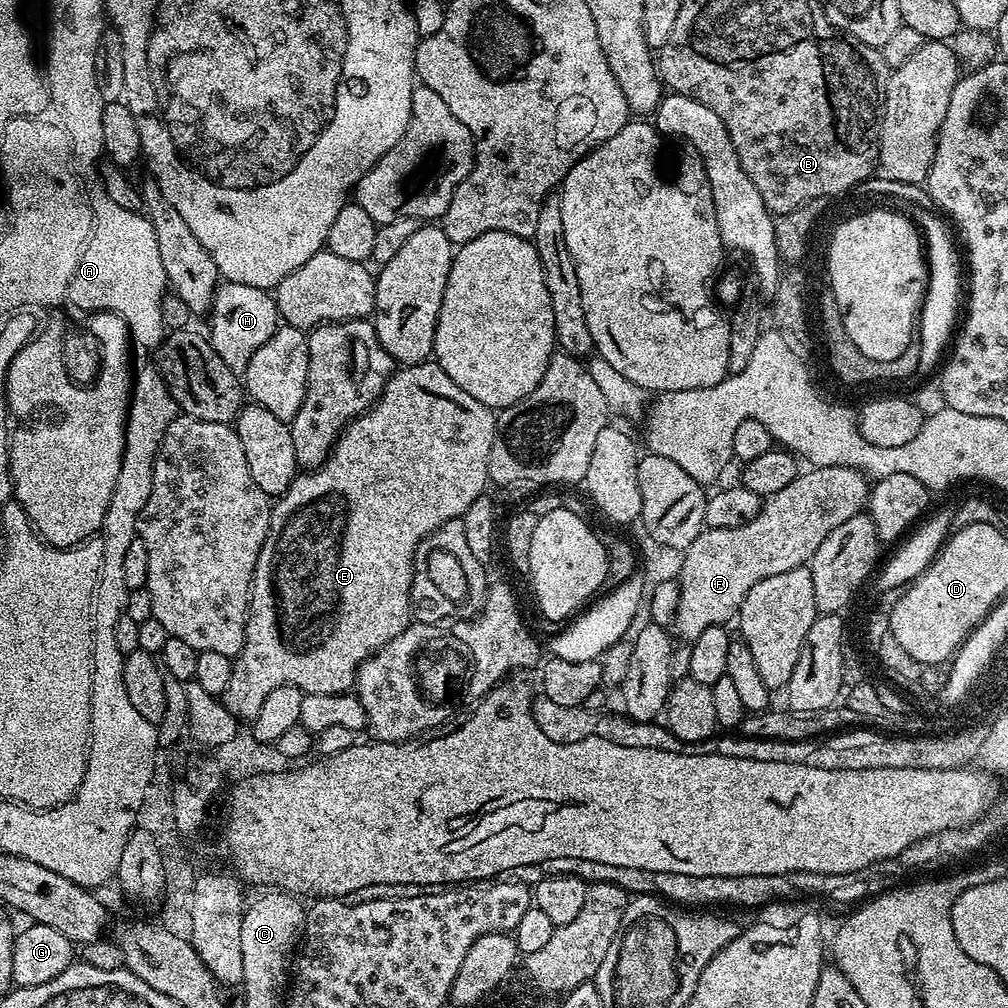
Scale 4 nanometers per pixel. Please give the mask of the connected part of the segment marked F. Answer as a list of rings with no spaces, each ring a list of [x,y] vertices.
[[[809,467],[790,486],[767,497],[760,505],[758,518],[746,522],[746,526],[730,530],[705,527],[684,552],[684,565],[678,577],[680,597],[674,617],[675,635],[680,635],[681,641],[691,642],[705,630],[727,625],[727,620],[739,613],[744,596],[762,578],[774,578],[774,574],[805,567],[830,530],[842,526],[846,518],[861,515],[869,491],[869,477],[859,468]]]

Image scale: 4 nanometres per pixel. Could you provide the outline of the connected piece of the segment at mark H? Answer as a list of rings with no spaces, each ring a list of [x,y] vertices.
[[[224,282],[217,287],[207,320],[206,335],[214,346],[214,354],[238,374],[243,374],[246,366],[250,366],[250,358],[254,358],[258,346],[262,346],[282,323],[275,295],[258,286],[242,286],[242,282]]]

